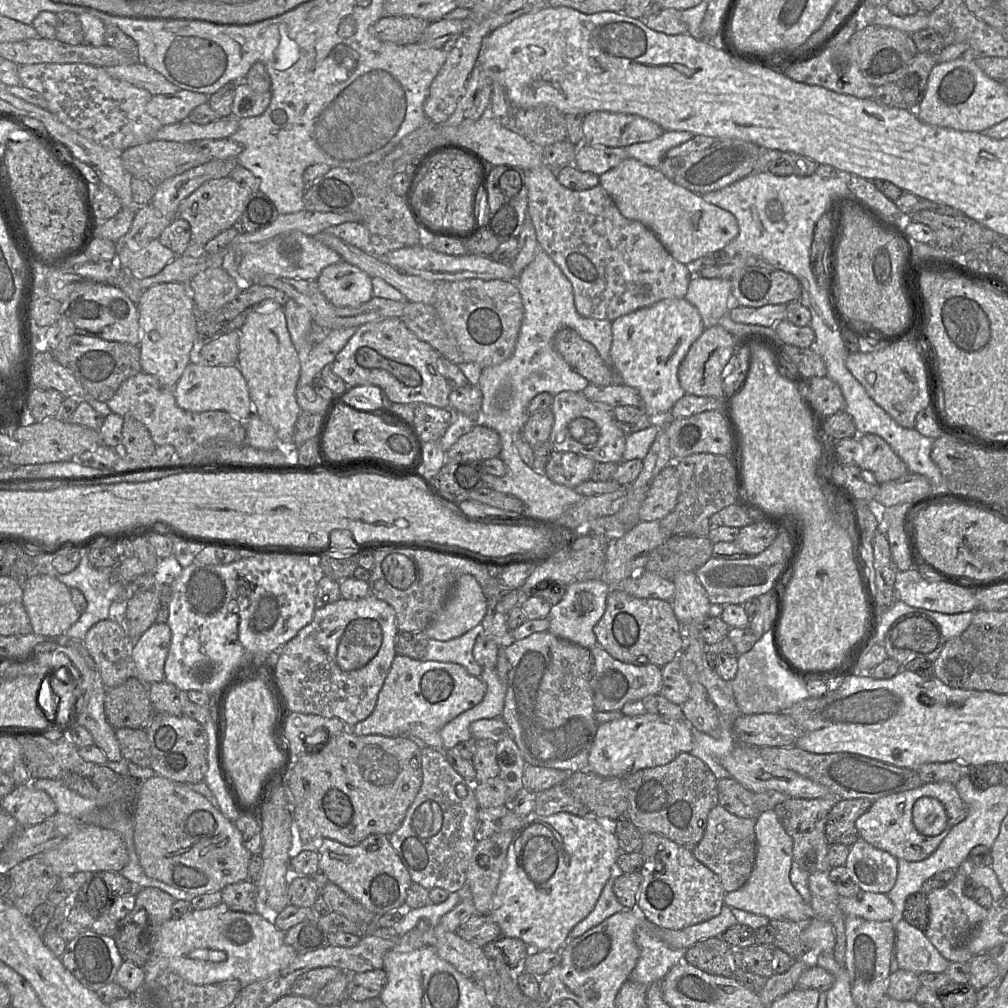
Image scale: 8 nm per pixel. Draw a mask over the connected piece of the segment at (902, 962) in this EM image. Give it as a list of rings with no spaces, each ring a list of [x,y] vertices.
[[[905,920],[896,925],[895,959],[898,968],[917,975],[945,973],[950,964],[925,933]]]

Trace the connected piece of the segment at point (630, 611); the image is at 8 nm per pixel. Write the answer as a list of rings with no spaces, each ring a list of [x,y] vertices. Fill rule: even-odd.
[[[612,587],[606,599],[606,609],[593,632],[600,645],[613,658],[628,664],[655,664],[663,667],[680,653],[683,640],[681,624],[671,601],[657,598],[636,598]]]

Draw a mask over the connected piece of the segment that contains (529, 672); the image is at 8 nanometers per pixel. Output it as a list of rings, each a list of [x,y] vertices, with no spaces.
[[[549,631],[537,632],[499,649],[496,672],[506,694],[501,714],[527,765],[564,770],[568,773],[588,769],[589,752],[598,723],[590,686],[593,659],[590,649],[559,638]]]

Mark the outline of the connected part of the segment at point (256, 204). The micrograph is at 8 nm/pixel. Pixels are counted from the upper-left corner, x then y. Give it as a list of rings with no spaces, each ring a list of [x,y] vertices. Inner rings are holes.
[[[260,191],[251,192],[235,223],[239,233],[254,233],[268,227],[279,216],[272,200]]]

